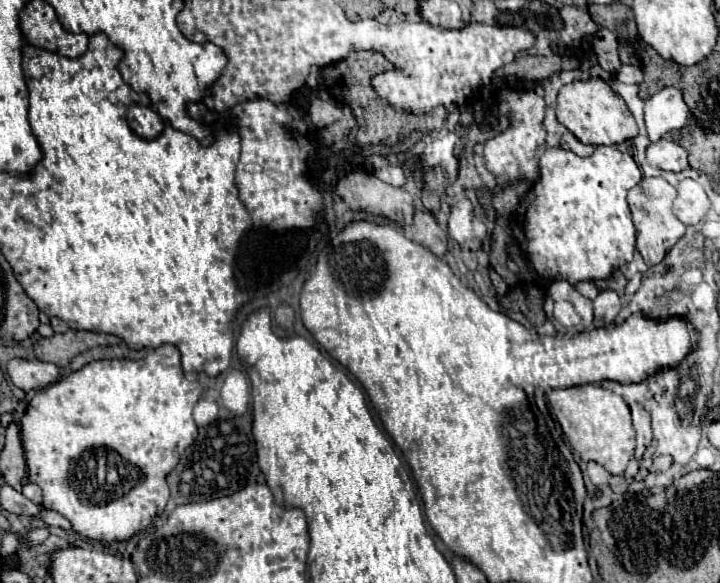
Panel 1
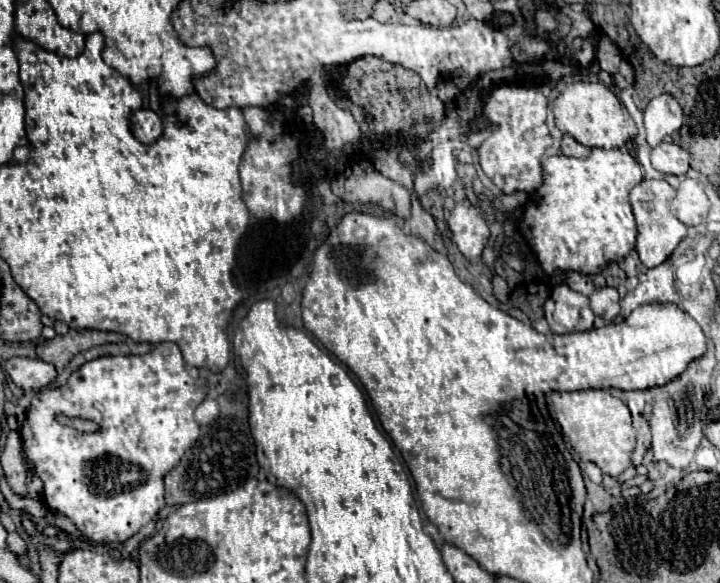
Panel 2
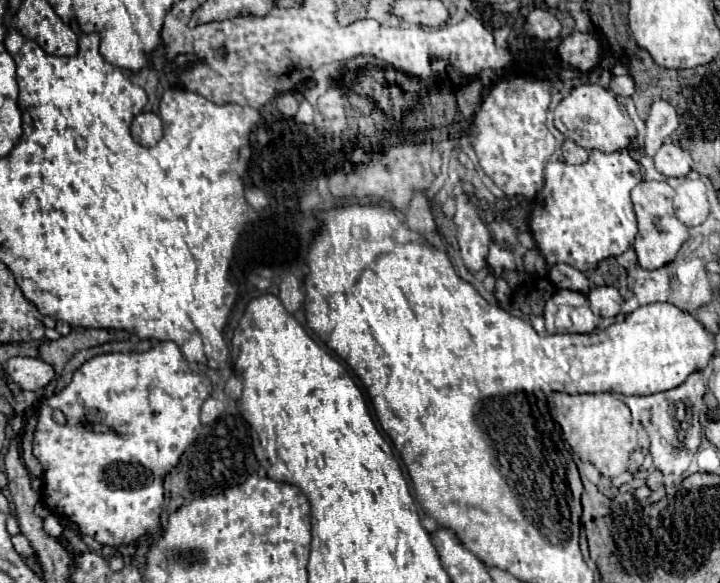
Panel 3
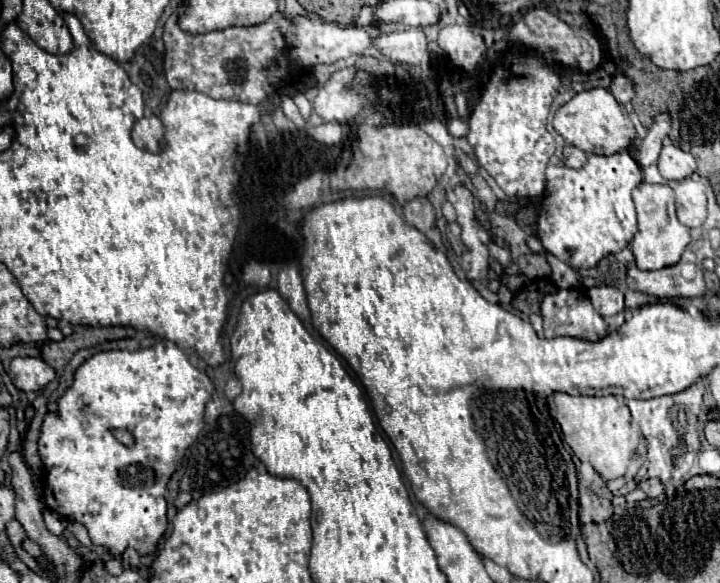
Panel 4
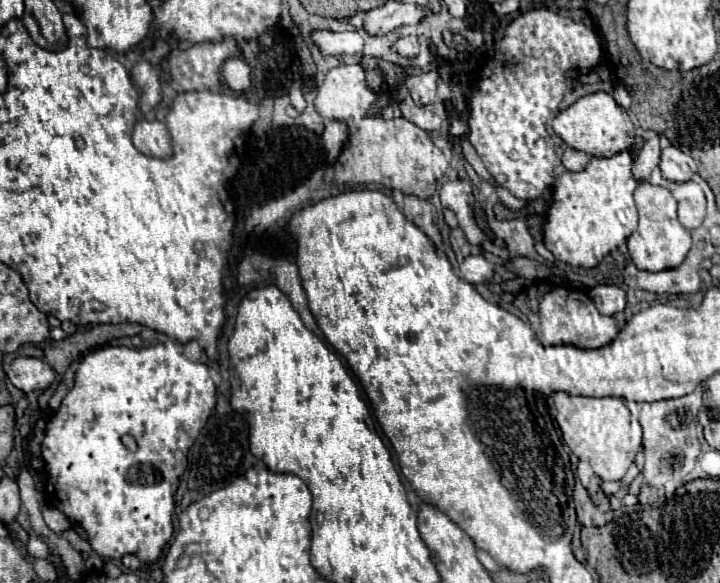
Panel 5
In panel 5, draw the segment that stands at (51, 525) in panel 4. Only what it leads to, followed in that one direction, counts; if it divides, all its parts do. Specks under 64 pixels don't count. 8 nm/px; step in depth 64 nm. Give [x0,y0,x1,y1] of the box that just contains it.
[42,506,70,534]

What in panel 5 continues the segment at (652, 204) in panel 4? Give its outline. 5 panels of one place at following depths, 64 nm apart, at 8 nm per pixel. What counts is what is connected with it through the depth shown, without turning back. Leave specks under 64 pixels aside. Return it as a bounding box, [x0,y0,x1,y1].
[628,182,692,272]

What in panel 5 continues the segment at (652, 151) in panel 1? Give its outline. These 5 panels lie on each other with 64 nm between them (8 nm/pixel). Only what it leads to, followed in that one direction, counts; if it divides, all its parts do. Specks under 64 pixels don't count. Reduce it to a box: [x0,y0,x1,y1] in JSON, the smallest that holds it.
[660,146,696,182]

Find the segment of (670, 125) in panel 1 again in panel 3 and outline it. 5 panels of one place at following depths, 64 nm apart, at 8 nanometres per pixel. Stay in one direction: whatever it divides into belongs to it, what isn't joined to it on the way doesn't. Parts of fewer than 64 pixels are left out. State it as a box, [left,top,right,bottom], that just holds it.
[646,100,680,156]

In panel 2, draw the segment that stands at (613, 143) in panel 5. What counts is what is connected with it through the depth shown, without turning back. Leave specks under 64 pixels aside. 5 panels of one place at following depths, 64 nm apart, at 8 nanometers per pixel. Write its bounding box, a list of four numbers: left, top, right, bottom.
[554,82,638,148]

